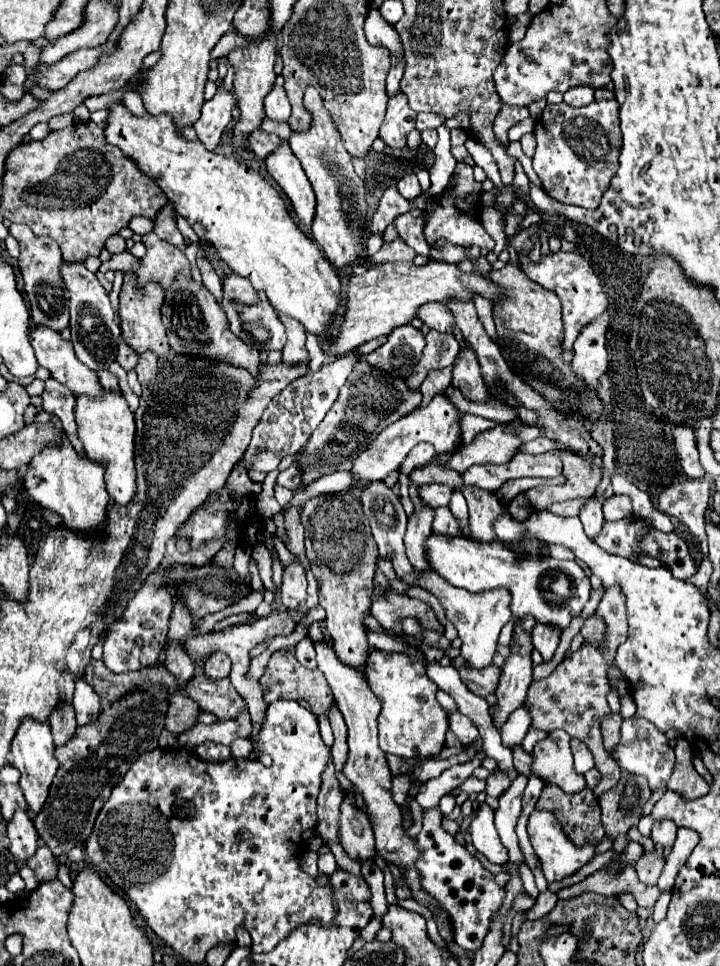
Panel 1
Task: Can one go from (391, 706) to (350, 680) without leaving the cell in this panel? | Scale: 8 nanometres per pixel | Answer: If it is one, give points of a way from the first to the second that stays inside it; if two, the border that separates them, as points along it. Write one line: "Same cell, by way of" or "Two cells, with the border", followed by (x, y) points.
Two cells, with the border (374, 694), (378, 697), (378, 700), (380, 700), (380, 702)

